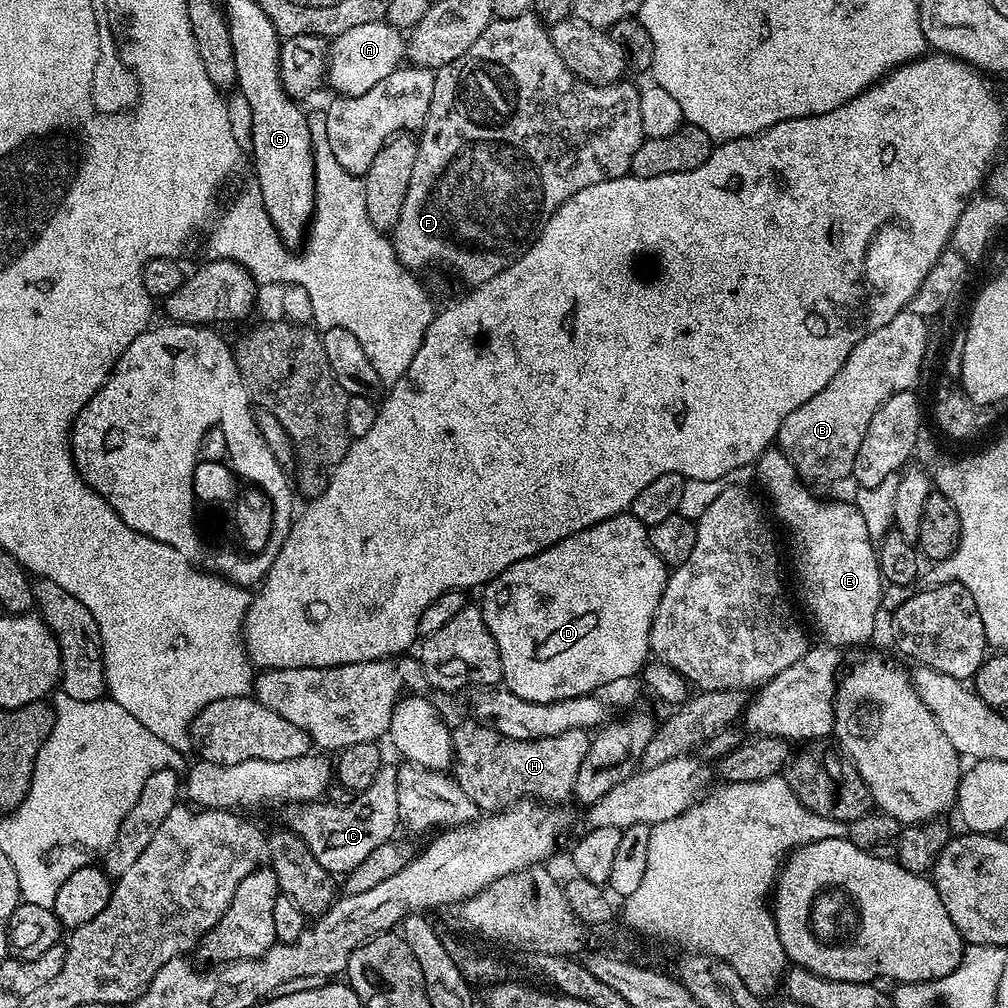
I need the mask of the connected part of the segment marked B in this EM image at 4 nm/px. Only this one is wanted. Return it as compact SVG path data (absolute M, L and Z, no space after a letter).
M911 310L899 312L886 326L874 330L874 334L866 334L854 350L850 350L850 358L842 362L842 370L826 382L823 390L818 390L810 402L802 402L794 414L782 422L778 430L775 443L780 451L786 454L786 458L796 468L805 481L812 480L848 480L852 475L854 458L858 454L858 446L862 446L862 437L866 435L866 426L870 426L870 418L878 414L878 406L886 402L895 392L911 392L920 380L920 371L924 368L924 355L928 352L928 328L925 317L914 314Z

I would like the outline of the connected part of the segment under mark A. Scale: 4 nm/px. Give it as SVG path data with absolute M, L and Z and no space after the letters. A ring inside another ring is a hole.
M384 20L366 22L366 26L354 26L342 35L333 37L327 55L327 83L339 95L357 96L374 90L382 78L390 78L396 68L406 60L406 40L401 29L390 26Z

